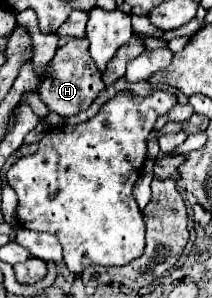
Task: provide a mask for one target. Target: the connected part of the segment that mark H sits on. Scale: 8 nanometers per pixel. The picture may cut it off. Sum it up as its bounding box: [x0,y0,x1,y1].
[39,38,103,116]

